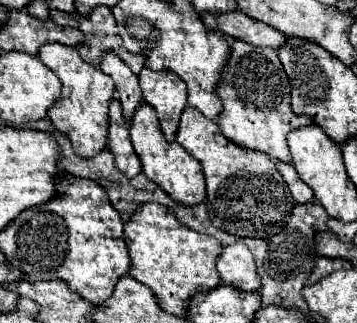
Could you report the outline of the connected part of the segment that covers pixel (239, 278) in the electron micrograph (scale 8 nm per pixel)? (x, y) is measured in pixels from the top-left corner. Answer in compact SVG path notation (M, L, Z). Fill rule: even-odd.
M242 241L224 247L216 267L226 285L242 291L258 291L260 275L256 271L256 261L252 251Z

